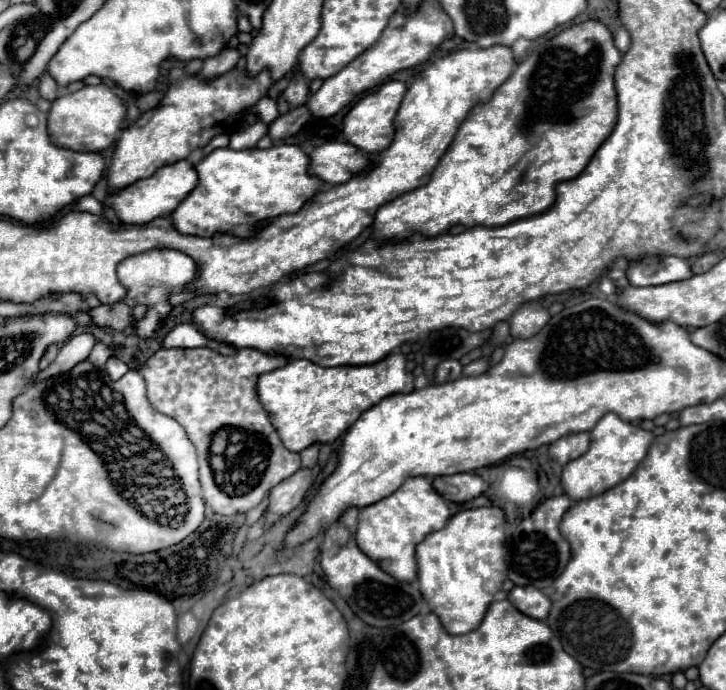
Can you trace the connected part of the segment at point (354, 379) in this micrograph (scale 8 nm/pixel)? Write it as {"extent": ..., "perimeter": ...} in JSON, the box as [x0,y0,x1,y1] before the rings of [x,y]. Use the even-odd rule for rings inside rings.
{"extent":[257,353,415,453],"perimeter":[[[391,353],[383,361],[359,367],[321,367],[307,359],[291,359],[285,367],[263,373],[257,393],[263,409],[275,425],[283,445],[301,453],[313,443],[335,443],[369,407],[395,393],[411,393],[415,377],[405,367],[403,353]]]}

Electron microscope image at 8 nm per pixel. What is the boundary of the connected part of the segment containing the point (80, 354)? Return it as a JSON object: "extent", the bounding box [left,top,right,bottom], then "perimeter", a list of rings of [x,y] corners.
{"extent":[37,333,95,379],"perimeter":[[[83,333],[83,335],[73,335],[59,351],[57,359],[37,375],[37,379],[51,379],[53,375],[63,375],[65,371],[71,371],[77,363],[85,361],[95,345],[93,335]]]}

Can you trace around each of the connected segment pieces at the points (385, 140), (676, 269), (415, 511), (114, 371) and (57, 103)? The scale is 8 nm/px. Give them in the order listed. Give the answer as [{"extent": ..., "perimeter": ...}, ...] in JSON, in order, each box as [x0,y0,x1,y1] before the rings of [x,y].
[{"extent":[343,81,407,155],"perimeter":[[[387,81],[379,89],[367,93],[365,97],[361,97],[345,117],[343,133],[345,133],[347,141],[353,143],[355,147],[359,147],[367,155],[375,155],[375,153],[381,153],[381,151],[389,149],[391,143],[393,143],[393,135],[395,135],[393,121],[395,121],[395,115],[399,111],[401,99],[405,97],[405,91],[407,91],[405,83]]]},{"extent":[627,257,693,287],"perimeter":[[[647,257],[639,263],[631,263],[627,269],[629,283],[635,287],[651,287],[689,279],[693,273],[689,263],[679,257]]]},{"extent":[355,477,451,581],"perimeter":[[[409,477],[393,495],[359,511],[355,539],[359,549],[385,573],[393,575],[397,581],[413,581],[417,575],[415,545],[421,543],[431,531],[439,531],[449,517],[451,511],[447,507],[447,501],[433,491],[431,479]]]},{"extent":[105,357,131,379],"perimeter":[[[111,357],[107,363],[105,363],[105,371],[111,379],[121,379],[127,371],[131,371],[131,367],[127,363],[123,363],[119,357]]]},{"extent":[47,85,125,151],"perimeter":[[[85,85],[75,93],[65,93],[51,103],[47,113],[51,143],[71,151],[103,151],[119,135],[125,113],[123,101],[107,85]]]}]

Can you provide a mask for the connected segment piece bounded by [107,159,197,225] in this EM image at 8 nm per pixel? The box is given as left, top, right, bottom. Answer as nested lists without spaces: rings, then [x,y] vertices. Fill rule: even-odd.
[[[183,159],[173,165],[165,165],[165,167],[157,169],[153,177],[141,179],[139,183],[133,183],[115,195],[109,195],[107,203],[117,211],[117,217],[123,223],[135,223],[135,225],[149,223],[157,217],[171,215],[177,209],[177,205],[181,203],[181,199],[185,199],[185,195],[189,195],[189,191],[193,191],[195,185],[197,185],[195,165],[189,159]]]

